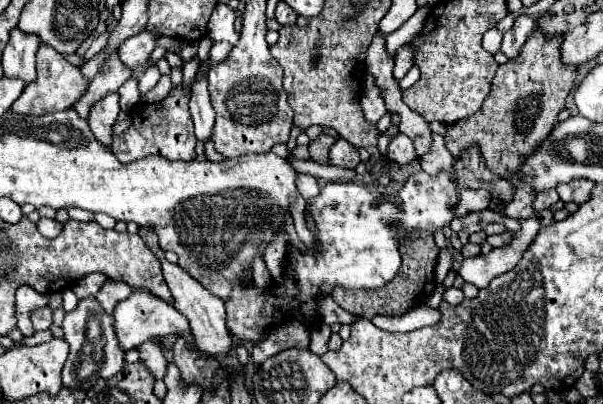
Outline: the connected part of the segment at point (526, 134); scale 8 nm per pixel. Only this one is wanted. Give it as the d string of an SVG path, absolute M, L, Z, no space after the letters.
M538 23L534 25L528 41L522 47L522 53L514 61L498 67L492 81L492 91L484 99L480 113L446 125L444 139L452 155L478 143L486 165L494 175L506 177L506 173L518 171L516 167L522 163L524 155L532 153L550 135L552 125L556 123L558 113L564 109L566 97L574 87L578 67L564 65L564 61L560 61L562 39L564 35L548 35L538 27Z

